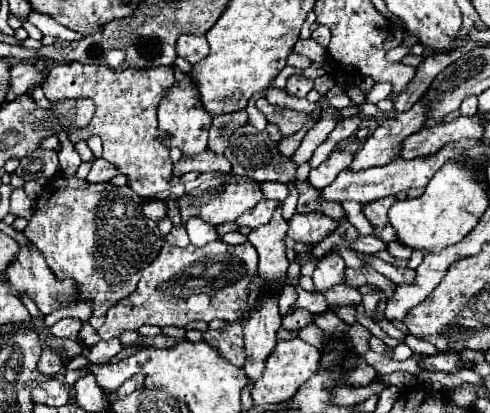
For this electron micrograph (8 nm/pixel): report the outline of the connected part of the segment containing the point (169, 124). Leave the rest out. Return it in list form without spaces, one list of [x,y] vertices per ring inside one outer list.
[[[188,76],[182,82],[176,82],[158,106],[160,140],[168,148],[178,148],[182,152],[182,156],[196,156],[208,148],[210,122],[212,122],[212,116],[200,106],[198,92],[196,92],[196,88]]]

